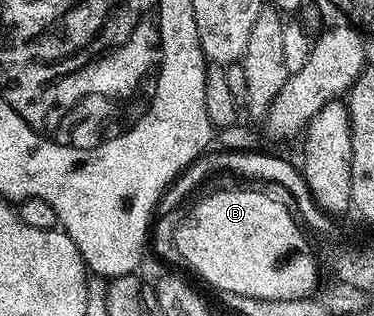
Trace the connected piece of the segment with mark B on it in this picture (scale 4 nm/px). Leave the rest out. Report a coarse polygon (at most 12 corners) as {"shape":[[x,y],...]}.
{"shape":[[259,189],[186,211],[173,249],[203,281],[253,299],[310,298],[316,254]]}

